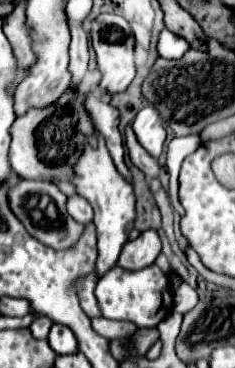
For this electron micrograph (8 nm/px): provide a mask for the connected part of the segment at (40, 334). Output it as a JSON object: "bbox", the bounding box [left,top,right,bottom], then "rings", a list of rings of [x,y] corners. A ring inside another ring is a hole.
{"bbox":[31,316,47,340],"rings":[[[39,316],[33,324],[31,324],[31,334],[37,340],[47,340],[47,316]]]}

